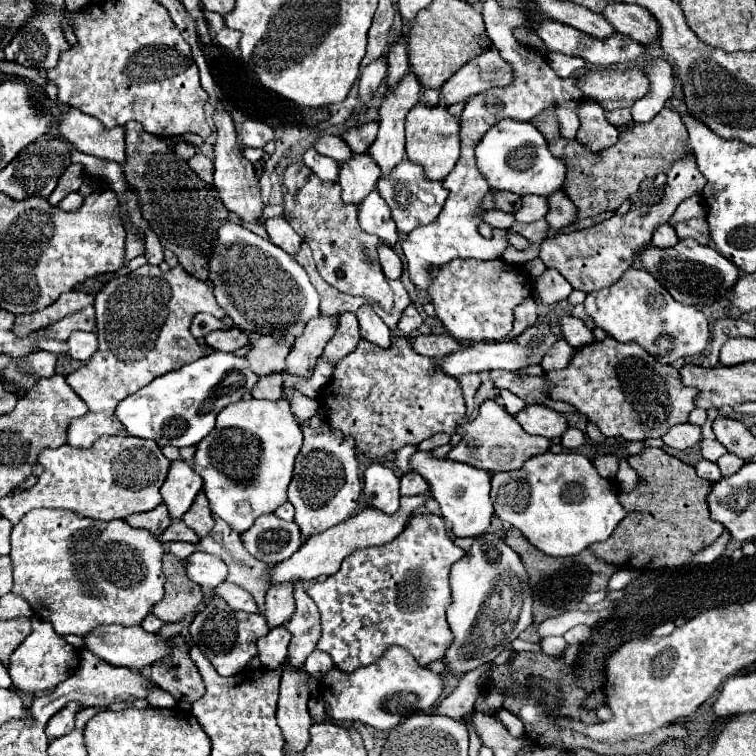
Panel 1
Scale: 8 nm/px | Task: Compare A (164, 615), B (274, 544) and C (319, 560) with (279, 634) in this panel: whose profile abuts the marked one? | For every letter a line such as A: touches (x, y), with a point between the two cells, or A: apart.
A: apart
B: apart
C: apart

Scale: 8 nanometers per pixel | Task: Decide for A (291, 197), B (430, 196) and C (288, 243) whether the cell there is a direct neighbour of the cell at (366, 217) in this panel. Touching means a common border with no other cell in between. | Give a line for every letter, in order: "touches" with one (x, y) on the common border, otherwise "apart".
A: touches (364, 230)
B: touches (389, 208)
C: apart

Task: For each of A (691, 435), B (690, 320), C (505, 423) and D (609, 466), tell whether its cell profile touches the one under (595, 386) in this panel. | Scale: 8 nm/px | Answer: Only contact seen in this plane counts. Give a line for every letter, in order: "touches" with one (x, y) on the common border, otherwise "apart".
A: touches (672, 426)
B: touches (641, 348)
C: apart
D: apart

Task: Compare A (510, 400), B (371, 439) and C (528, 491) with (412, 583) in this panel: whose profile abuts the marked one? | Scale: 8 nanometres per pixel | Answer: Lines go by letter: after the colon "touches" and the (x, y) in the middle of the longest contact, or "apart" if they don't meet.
A: apart
B: apart
C: apart

